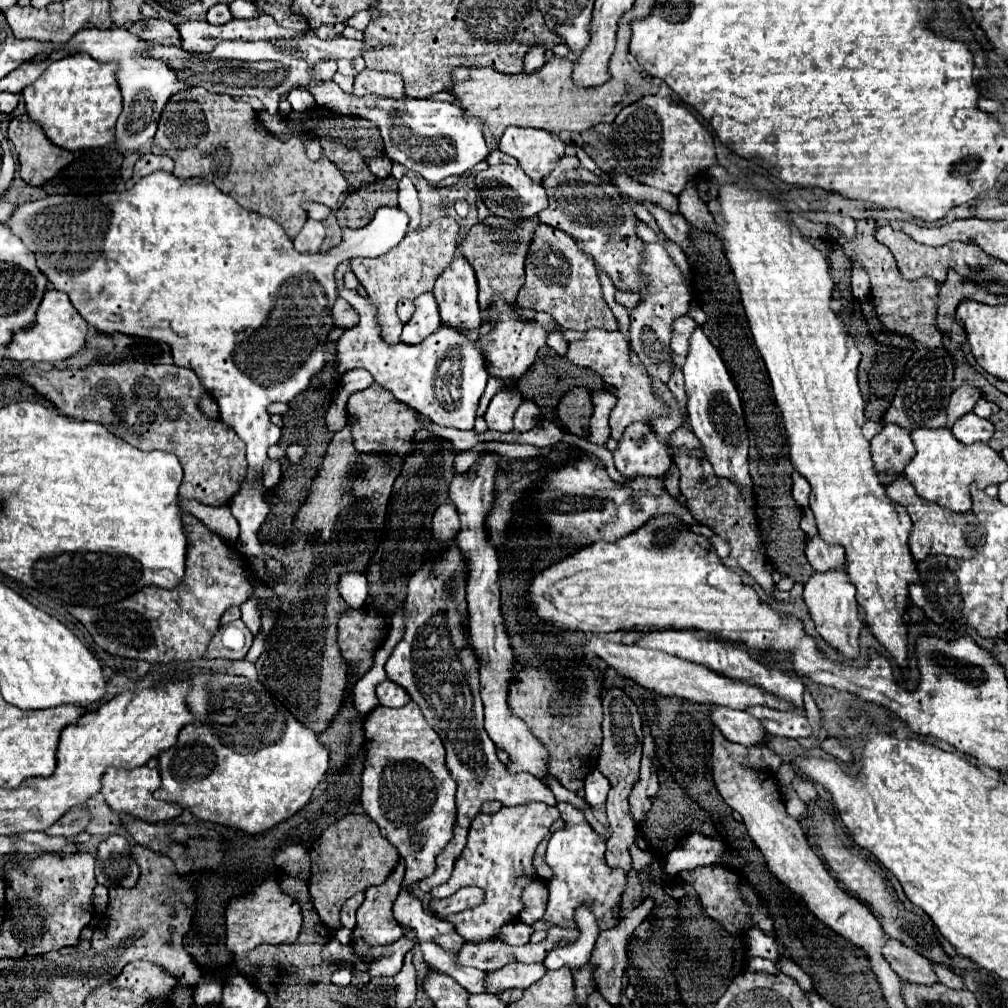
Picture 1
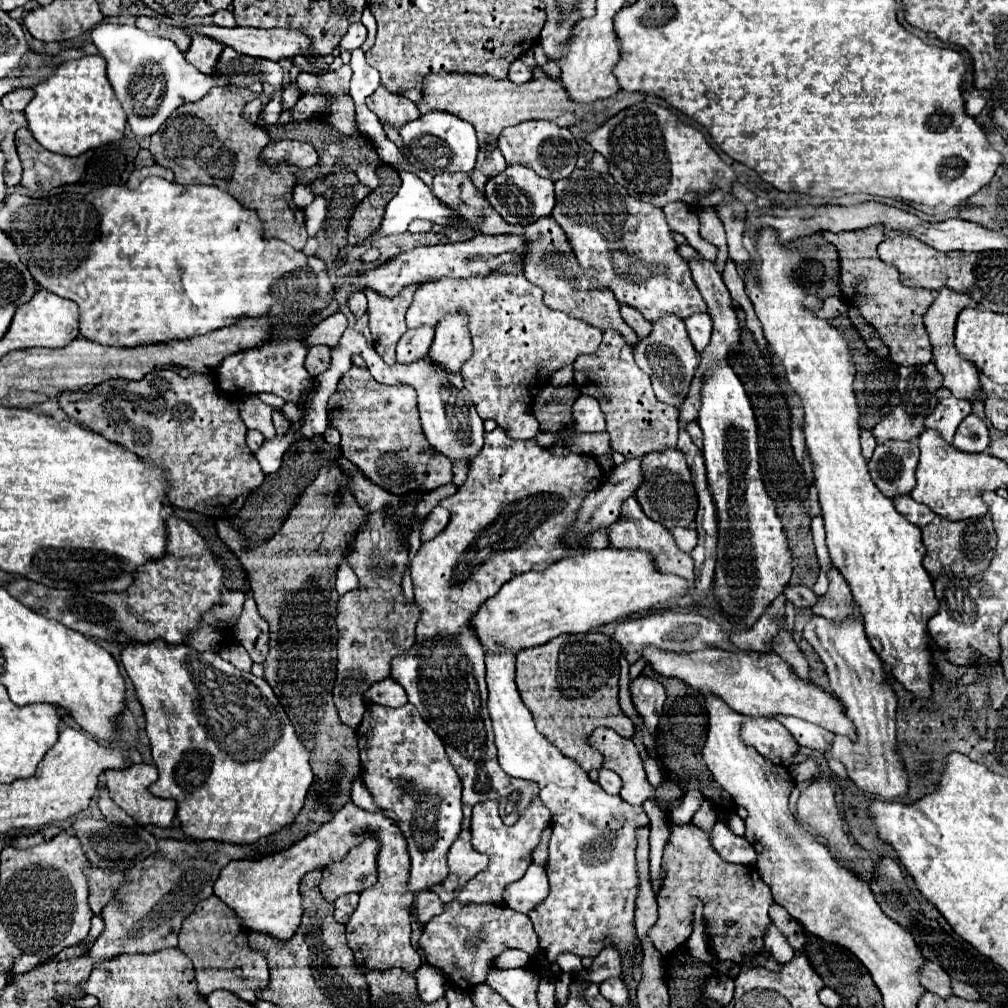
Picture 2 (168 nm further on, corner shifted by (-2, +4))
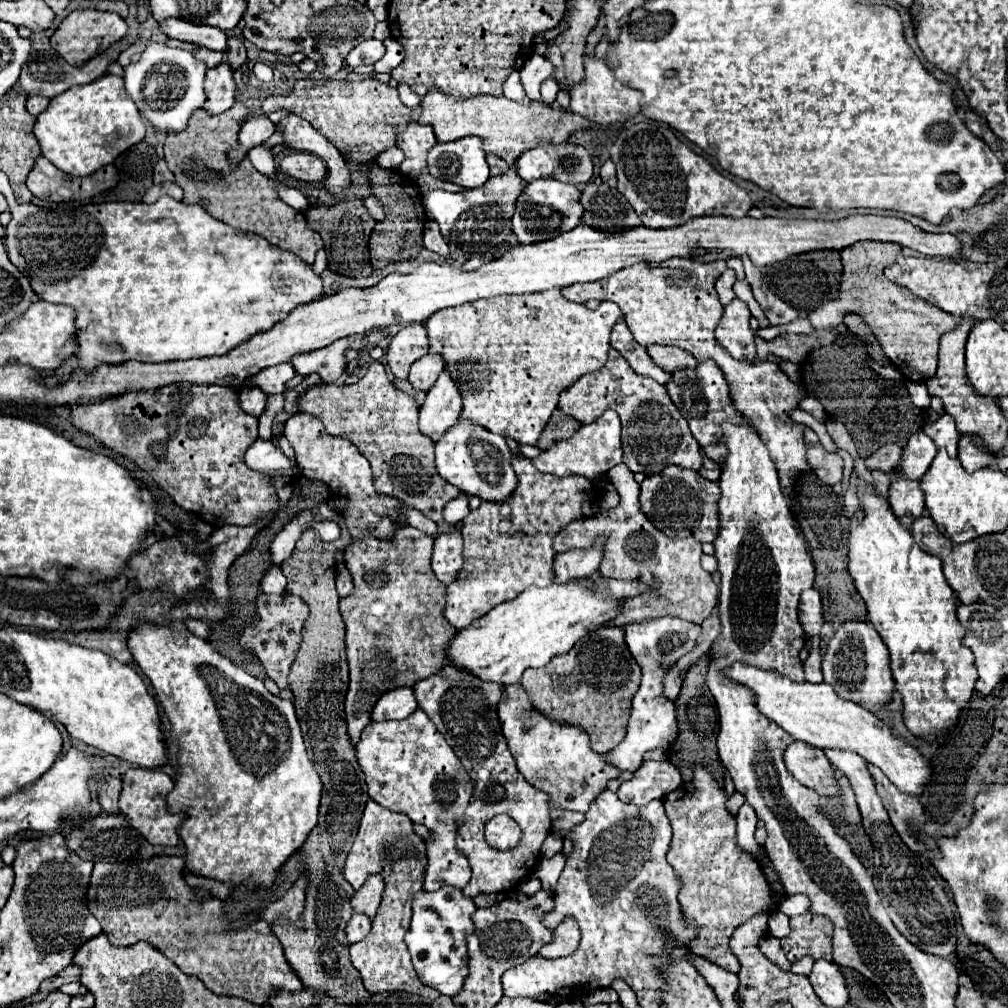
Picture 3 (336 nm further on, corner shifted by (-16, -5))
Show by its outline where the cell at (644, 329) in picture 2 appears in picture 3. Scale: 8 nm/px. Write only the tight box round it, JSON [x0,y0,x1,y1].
[648,345,698,373]

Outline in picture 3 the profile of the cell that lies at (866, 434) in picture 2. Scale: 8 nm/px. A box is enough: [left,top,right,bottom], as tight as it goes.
[872,473,890,499]

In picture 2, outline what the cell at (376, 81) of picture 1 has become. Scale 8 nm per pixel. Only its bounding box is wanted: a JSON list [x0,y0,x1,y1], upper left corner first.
[366,86,420,128]

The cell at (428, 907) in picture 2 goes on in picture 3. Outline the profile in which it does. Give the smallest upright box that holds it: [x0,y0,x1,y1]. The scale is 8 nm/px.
[404,885,476,997]

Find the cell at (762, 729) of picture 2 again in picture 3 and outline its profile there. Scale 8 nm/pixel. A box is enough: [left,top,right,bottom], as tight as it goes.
[784,741,840,803]

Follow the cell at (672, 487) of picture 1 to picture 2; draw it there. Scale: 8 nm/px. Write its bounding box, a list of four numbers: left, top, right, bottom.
[636,448,698,528]

